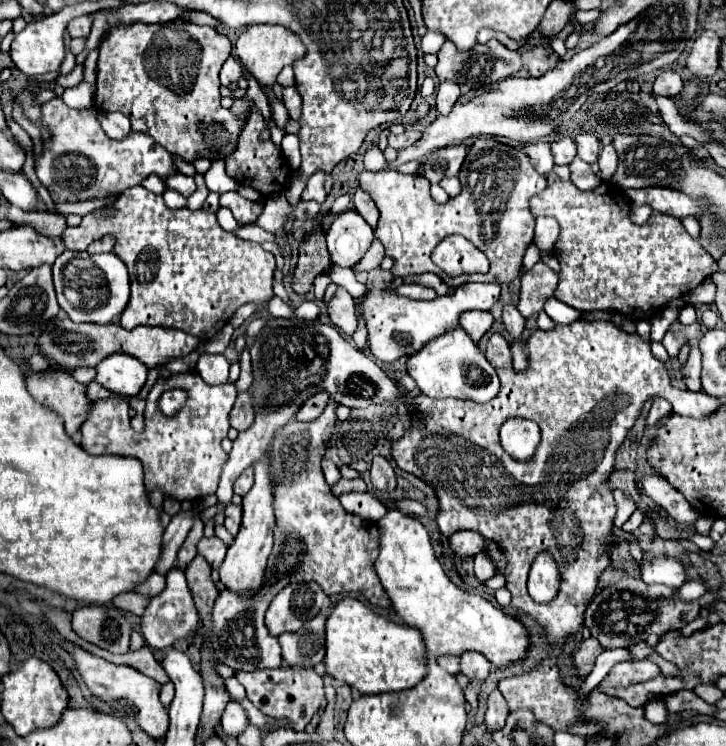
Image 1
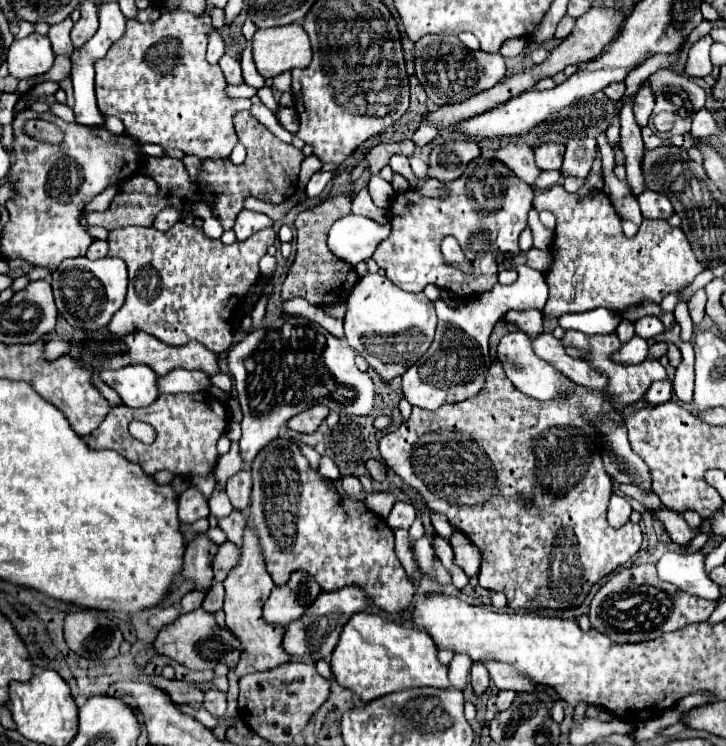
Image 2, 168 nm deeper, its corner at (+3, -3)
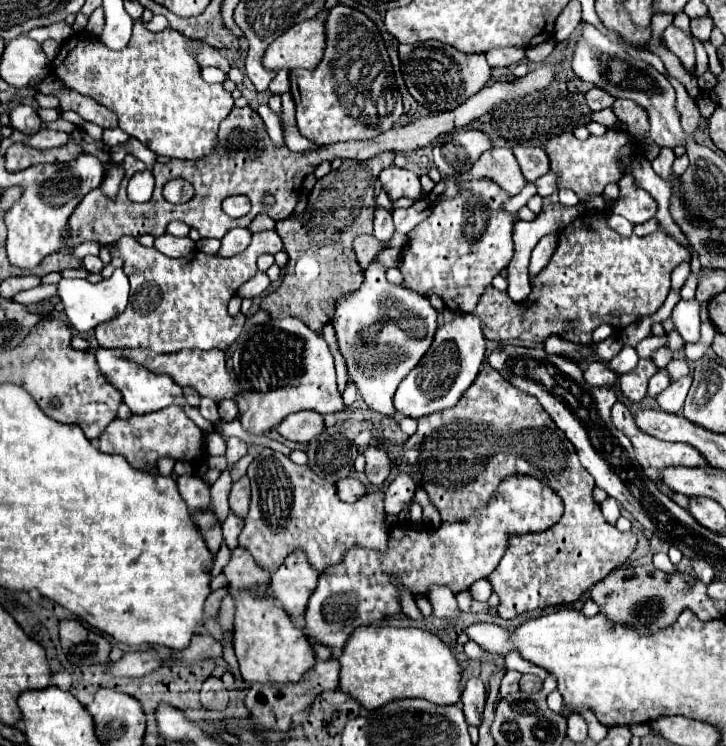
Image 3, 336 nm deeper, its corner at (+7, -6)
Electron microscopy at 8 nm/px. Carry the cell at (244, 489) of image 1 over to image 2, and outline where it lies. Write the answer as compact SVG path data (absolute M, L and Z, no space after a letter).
M242 470L238 474L234 474L232 478L228 478L226 484L226 494L232 502L232 506L240 512L246 512L248 504L250 504L250 494L252 494L252 476L248 470Z

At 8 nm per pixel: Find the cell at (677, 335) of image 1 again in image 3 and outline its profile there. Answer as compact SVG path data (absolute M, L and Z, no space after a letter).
M672 359L672 361L668 363L666 371L670 373L670 377L672 377L674 381L680 379L680 377L690 375L690 367L688 367L688 363L686 363L686 361L678 361L678 359Z

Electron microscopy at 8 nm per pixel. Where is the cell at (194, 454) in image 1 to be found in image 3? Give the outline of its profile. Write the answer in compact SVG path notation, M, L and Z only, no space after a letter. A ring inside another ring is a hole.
M176 405L160 409L156 413L148 413L148 415L132 415L126 421L114 419L106 427L106 431L100 435L100 451L122 455L136 469L156 465L156 461L160 457L172 457L176 461L188 461L192 465L198 459L200 459L200 463L204 463L208 457L206 445L204 445L204 433ZM202 453L204 453L204 457L202 457Z

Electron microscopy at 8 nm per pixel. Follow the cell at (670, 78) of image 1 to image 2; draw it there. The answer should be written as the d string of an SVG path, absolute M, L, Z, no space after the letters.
M642 86L642 88L636 92L634 116L636 116L638 126L646 126L646 124L648 124L648 118L650 118L650 114L652 114L654 102L656 102L656 98L652 96L652 90L650 90L648 86Z

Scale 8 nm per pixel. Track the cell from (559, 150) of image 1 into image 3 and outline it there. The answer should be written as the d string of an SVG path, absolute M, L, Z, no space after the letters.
M516 145L512 151L514 151L514 157L516 157L526 181L534 183L538 177L542 177L550 171L550 161L548 161L548 155L544 153L542 147Z

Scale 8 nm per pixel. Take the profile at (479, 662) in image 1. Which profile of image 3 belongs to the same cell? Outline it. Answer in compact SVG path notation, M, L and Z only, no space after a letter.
M472 677L462 693L462 707L468 725L480 727L482 725L482 711L486 703L486 687L478 677Z

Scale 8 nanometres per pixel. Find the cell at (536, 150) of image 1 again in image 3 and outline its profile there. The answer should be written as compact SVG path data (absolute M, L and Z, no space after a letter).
M494 147L486 151L484 155L480 155L480 159L472 165L470 171L466 171L464 175L458 175L458 179L462 181L474 181L482 177L498 183L504 191L508 191L510 197L518 195L526 185L526 179L514 159L512 149L506 149L506 147Z

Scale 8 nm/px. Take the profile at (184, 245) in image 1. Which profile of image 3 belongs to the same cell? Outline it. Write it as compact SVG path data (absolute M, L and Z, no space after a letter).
M274 229L254 233L246 251L224 259L192 251L182 259L170 259L154 247L142 247L134 237L122 237L112 257L124 259L124 273L130 279L130 301L124 313L96 327L96 339L106 349L146 347L154 353L176 353L180 349L228 349L240 335L246 317L230 315L228 301L238 287L258 269L256 259L262 253L276 255L282 251L282 239Z

